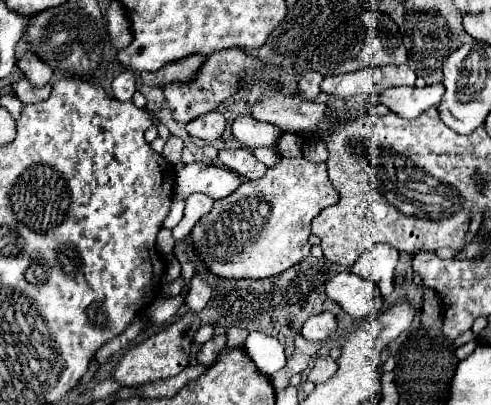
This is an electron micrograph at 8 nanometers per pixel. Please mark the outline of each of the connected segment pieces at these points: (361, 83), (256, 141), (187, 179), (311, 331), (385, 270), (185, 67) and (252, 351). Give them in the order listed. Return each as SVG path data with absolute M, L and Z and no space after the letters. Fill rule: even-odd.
M375 66L375 68L361 68L351 74L337 74L327 76L321 82L321 90L327 94L337 94L343 98L355 94L379 96L383 90L391 86L415 86L415 72L407 66Z
M239 116L237 120L233 120L231 132L247 148L275 146L277 138L281 136L277 126L267 122L257 122L253 116Z
M193 162L177 170L175 176L175 196L187 198L189 194L201 192L211 198L225 198L241 184L239 176L227 168L209 166L203 162Z
M321 312L303 324L301 334L307 340L327 340L337 330L337 316L333 312Z
M377 244L359 256L359 260L351 266L351 272L373 280L381 288L383 296L389 296L395 288L393 278L395 278L397 256L399 252L393 250L391 246Z
M191 54L177 62L169 62L157 72L141 72L141 80L147 86L163 86L169 82L185 82L197 74L199 66L203 64L203 54Z
M249 332L245 340L245 350L255 362L257 370L265 376L273 376L285 366L283 346L275 336L269 336L265 332Z

